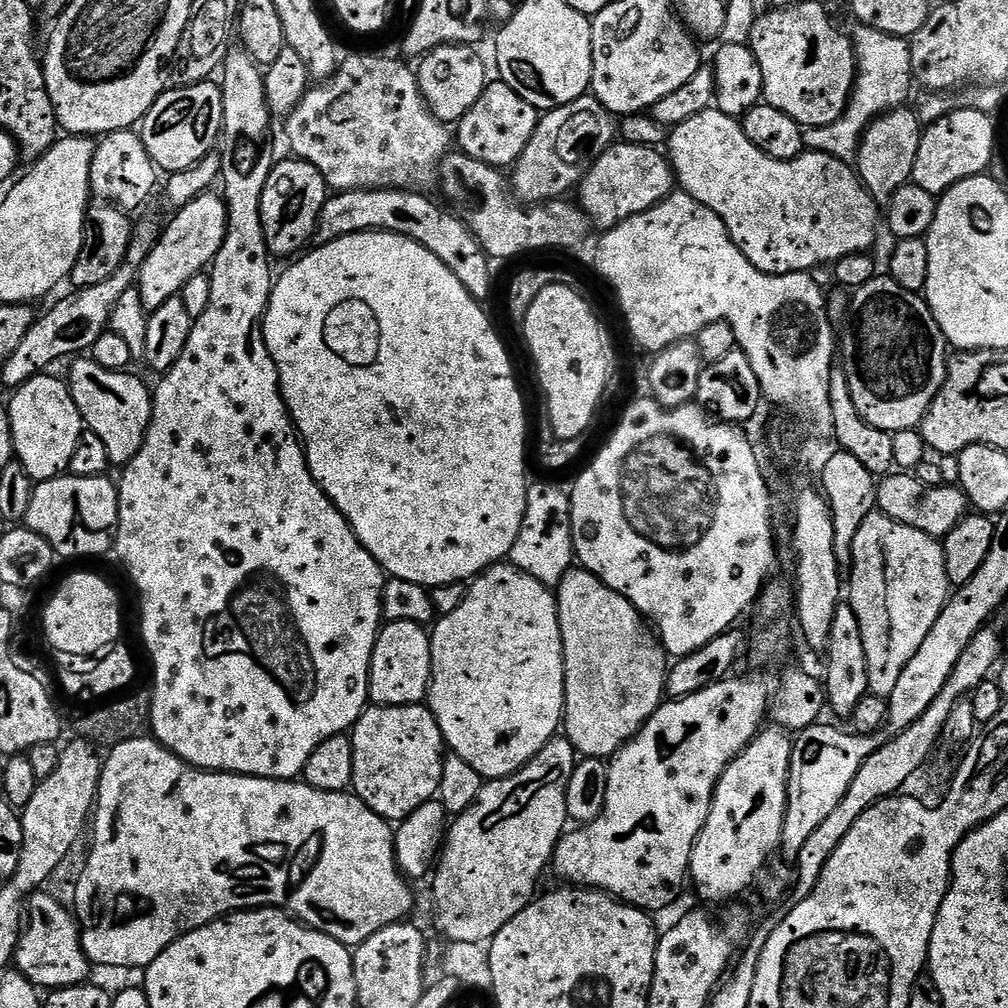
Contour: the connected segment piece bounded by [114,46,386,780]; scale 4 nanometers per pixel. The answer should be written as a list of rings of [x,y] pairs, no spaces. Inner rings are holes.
[[[233,46],[228,50],[228,57],[225,58],[222,65],[222,77],[219,81],[220,93],[222,94],[222,122],[224,131],[222,133],[222,148],[219,151],[221,158],[221,172],[219,179],[224,184],[222,199],[228,206],[228,233],[218,250],[216,257],[212,259],[210,265],[210,306],[206,306],[206,314],[195,317],[190,338],[174,366],[166,373],[159,377],[160,385],[155,385],[154,395],[152,397],[152,417],[150,426],[146,430],[146,438],[142,442],[142,450],[134,454],[134,458],[128,464],[123,465],[122,472],[124,477],[118,480],[120,489],[120,509],[118,510],[118,530],[116,531],[116,543],[114,545],[115,555],[120,555],[120,560],[124,563],[124,568],[128,571],[128,576],[132,579],[132,584],[136,587],[136,592],[140,595],[140,636],[144,639],[144,644],[148,647],[148,656],[152,659],[152,676],[156,679],[156,689],[150,692],[152,701],[152,719],[150,721],[151,735],[158,741],[163,748],[170,750],[178,758],[182,758],[190,766],[194,766],[201,772],[232,772],[236,776],[261,776],[267,780],[296,780],[301,775],[310,762],[310,754],[326,742],[326,738],[345,735],[356,723],[356,719],[364,713],[366,705],[369,703],[368,695],[368,671],[372,665],[372,651],[376,645],[376,637],[380,635],[382,627],[382,594],[384,593],[384,581],[386,573],[374,557],[372,557],[363,546],[360,540],[354,534],[354,530],[349,526],[348,520],[343,514],[336,509],[334,502],[318,486],[318,482],[310,474],[308,469],[308,460],[304,457],[304,446],[296,431],[296,425],[292,423],[292,416],[288,413],[288,407],[284,401],[283,394],[280,393],[280,375],[276,369],[274,358],[264,341],[264,315],[270,302],[272,285],[274,283],[274,271],[272,272],[273,261],[270,259],[270,253],[266,246],[266,234],[262,226],[262,190],[266,190],[266,178],[270,178],[270,170],[274,163],[272,157],[272,123],[274,117],[272,111],[268,109],[268,99],[266,98],[266,86],[264,85],[264,72],[261,65],[257,64],[255,58],[250,55],[243,46]]]

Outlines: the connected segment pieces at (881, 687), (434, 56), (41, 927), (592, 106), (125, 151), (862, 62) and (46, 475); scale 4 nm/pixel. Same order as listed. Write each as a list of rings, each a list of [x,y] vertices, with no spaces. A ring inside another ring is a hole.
[[[877,510],[868,515],[862,526],[858,526],[852,547],[850,575],[852,577],[846,580],[846,600],[852,605],[854,614],[858,614],[858,622],[862,625],[862,646],[866,646],[866,666],[870,670],[868,691],[873,696],[887,698],[897,685],[902,670],[914,658],[926,634],[930,633],[930,628],[948,604],[950,585],[944,545],[937,537],[922,534],[922,530],[914,530],[914,526],[906,526]]]
[[[444,44],[419,61],[418,79],[424,101],[430,111],[449,126],[455,125],[468,113],[470,106],[474,106],[478,98],[482,98],[490,83],[488,68],[476,51],[475,47],[467,44]]]
[[[48,890],[34,893],[28,902],[26,927],[20,935],[20,944],[16,947],[14,964],[18,971],[40,990],[73,988],[89,983],[91,976],[88,975],[94,968],[80,941],[80,925],[75,915],[69,909],[67,912]]]
[[[585,94],[577,98],[574,102],[563,104],[557,108],[545,111],[537,119],[536,129],[526,142],[526,150],[516,159],[514,167],[510,172],[510,187],[521,201],[529,204],[543,204],[550,200],[567,197],[568,191],[575,189],[583,180],[584,175],[592,168],[594,163],[602,153],[611,148],[618,140],[618,120],[612,113],[598,102],[595,96]]]
[[[139,131],[110,132],[97,143],[94,162],[90,162],[91,195],[97,201],[107,202],[117,208],[140,208],[151,198],[156,188],[156,176],[156,163],[150,154],[146,154],[146,146]]]
[[[861,24],[856,28],[851,35],[857,58],[856,84],[848,100],[847,110],[843,112],[842,118],[836,119],[830,126],[810,128],[804,133],[804,144],[809,151],[829,153],[848,163],[857,159],[862,135],[870,123],[885,112],[905,105],[911,88],[914,88],[909,41]]]
[[[37,374],[11,393],[12,401],[6,404],[10,426],[12,427],[12,451],[15,459],[26,470],[26,474],[33,480],[53,480],[55,476],[63,476],[68,472],[70,458],[74,458],[74,450],[78,446],[78,438],[86,430],[86,425],[80,416],[78,406],[72,397],[72,391],[67,383],[52,374]]]

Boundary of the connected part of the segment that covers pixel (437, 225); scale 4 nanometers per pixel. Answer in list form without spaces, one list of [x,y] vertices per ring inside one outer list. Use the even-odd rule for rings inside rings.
[[[359,188],[336,192],[329,195],[322,206],[311,243],[316,246],[329,244],[359,232],[393,232],[419,244],[426,244],[439,260],[450,266],[450,274],[454,274],[454,278],[466,286],[473,298],[487,301],[487,296],[492,292],[493,261],[455,211],[449,210],[443,203],[435,204],[424,195],[428,194],[403,188]]]

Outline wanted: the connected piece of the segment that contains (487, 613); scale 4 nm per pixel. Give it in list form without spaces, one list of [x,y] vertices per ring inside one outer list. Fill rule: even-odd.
[[[511,562],[498,563],[493,568],[487,568],[482,575],[468,584],[468,596],[462,602],[462,606],[458,606],[454,614],[440,616],[435,621],[430,639],[432,641],[432,683],[428,686],[426,704],[432,709],[451,755],[470,762],[470,766],[474,766],[474,770],[478,770],[478,774],[483,776],[485,781],[501,780],[514,775],[519,768],[526,767],[551,740],[557,739],[564,718],[564,651],[556,594],[551,587],[524,573],[522,569],[516,568]]]

